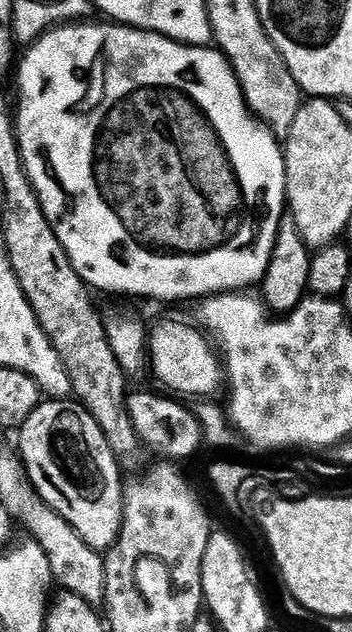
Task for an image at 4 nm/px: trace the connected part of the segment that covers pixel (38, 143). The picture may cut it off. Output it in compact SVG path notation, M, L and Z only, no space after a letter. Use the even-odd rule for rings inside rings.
M70 21L65 25L55 26L41 38L39 42L27 53L26 57L21 58L20 64L16 71L19 71L19 93L21 98L18 101L18 115L16 111L16 146L21 162L26 169L26 175L30 179L30 184L34 187L34 192L38 194L38 200L42 206L42 212L46 214L47 221L50 222L52 230L55 231L56 237L60 241L60 245L66 250L67 256L71 261L71 265L75 267L76 273L81 277L86 286L95 291L120 291L124 295L143 295L146 299L198 299L201 295L213 297L223 293L238 293L243 289L250 289L253 283L261 284L266 278L266 270L270 268L270 262L274 256L276 245L280 242L278 230L282 227L282 214L285 216L288 211L286 201L286 157L283 148L274 138L275 132L267 127L261 119L255 117L250 108L246 106L246 96L242 93L242 86L238 83L238 78L234 72L234 68L230 66L229 59L222 54L221 51L213 46L190 47L187 43L178 43L175 39L169 39L163 35L158 35L155 31L139 31L136 27L127 27L125 25L88 23L89 21ZM131 131L132 134L138 135L134 139L135 149L129 151L128 155L122 157L122 135L126 135ZM110 215L114 215L114 219L118 219L118 215L122 215L122 227L130 227L130 231L110 231ZM126 215L170 215L170 219L178 219L178 215L186 215L186 219L210 219L210 227L202 227L202 231L178 231L178 227L170 227L170 231L162 231L162 235L158 235L158 231L154 231L154 227L150 227L150 219L146 219L146 223L126 223Z

